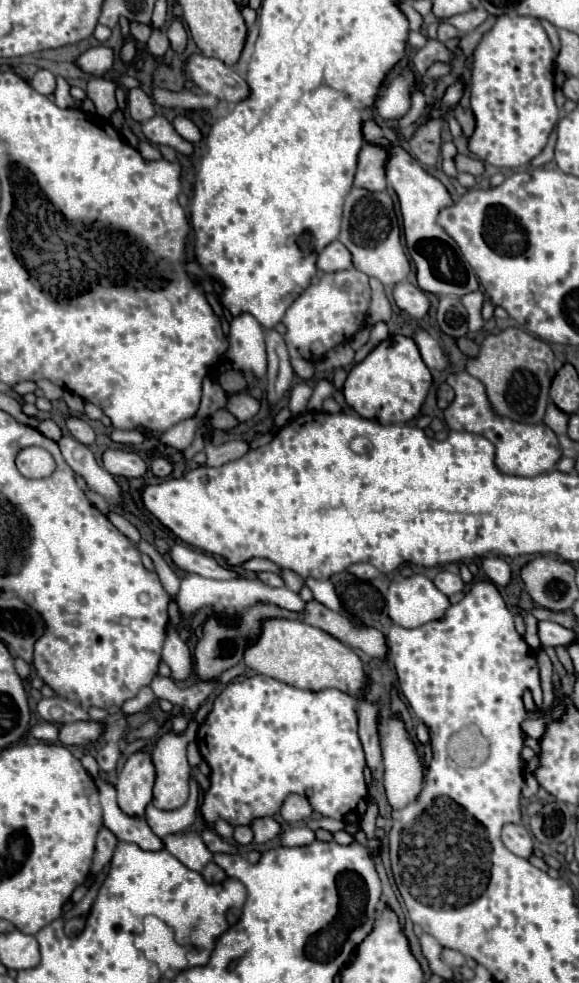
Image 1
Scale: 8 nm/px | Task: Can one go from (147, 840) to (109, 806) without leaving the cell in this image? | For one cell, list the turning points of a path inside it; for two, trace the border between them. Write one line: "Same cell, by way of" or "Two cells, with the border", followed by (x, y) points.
Same cell, by way of (142, 828), (128, 822)

